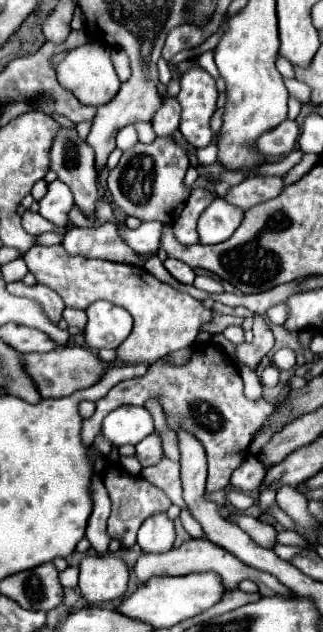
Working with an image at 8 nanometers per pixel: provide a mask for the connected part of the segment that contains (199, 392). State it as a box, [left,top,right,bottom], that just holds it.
[83,344,275,492]

